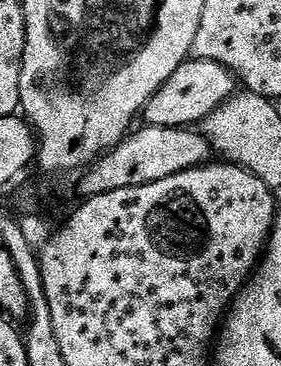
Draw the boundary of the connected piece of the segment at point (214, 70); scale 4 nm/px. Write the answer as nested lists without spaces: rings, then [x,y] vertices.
[[[192,57],[160,86],[160,91],[154,93],[154,97],[150,97],[150,101],[144,106],[142,119],[150,127],[191,128],[193,125],[203,124],[204,119],[214,113],[214,109],[221,107],[237,91],[238,80],[231,71],[214,61]]]

